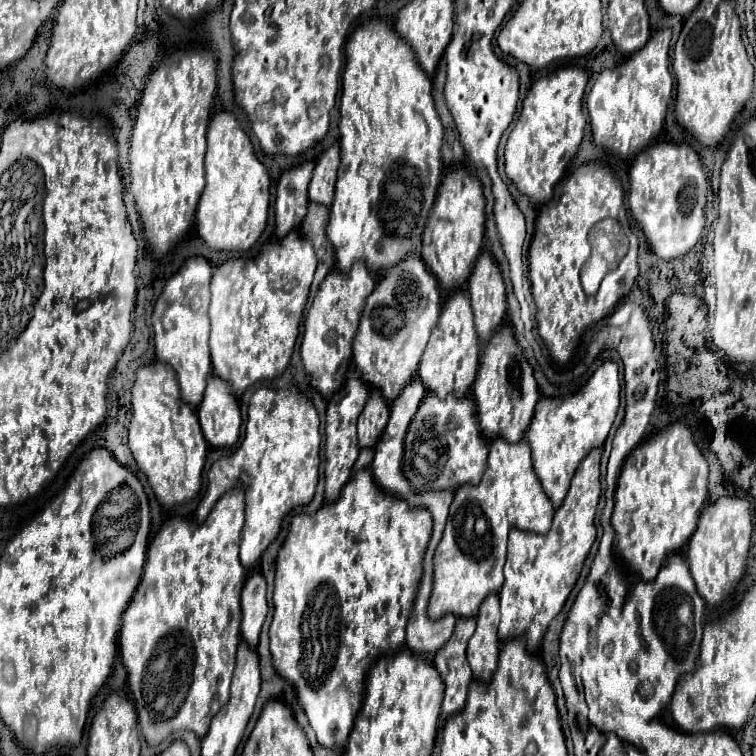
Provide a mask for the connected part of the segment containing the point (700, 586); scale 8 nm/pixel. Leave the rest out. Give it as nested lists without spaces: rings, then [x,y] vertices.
[[[719,497],[701,511],[697,529],[689,539],[685,555],[697,591],[707,603],[721,603],[729,593],[733,593],[735,585],[743,577],[751,529],[751,511],[745,497]]]

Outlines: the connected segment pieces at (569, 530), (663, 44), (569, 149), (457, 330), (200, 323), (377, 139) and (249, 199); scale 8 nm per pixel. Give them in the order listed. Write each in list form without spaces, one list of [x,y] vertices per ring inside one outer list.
[[[595,447],[577,467],[567,497],[555,509],[555,517],[549,533],[539,535],[539,533],[525,533],[519,529],[509,531],[509,555],[505,563],[505,581],[501,587],[499,639],[525,637],[527,649],[531,653],[539,651],[541,639],[549,623],[561,611],[565,599],[569,597],[581,573],[583,561],[587,559],[591,545],[595,543],[597,537],[595,515],[601,495],[599,461],[601,461],[601,449]]]
[[[671,29],[653,31],[643,49],[597,77],[585,101],[591,133],[597,145],[619,157],[633,157],[659,135],[674,86],[669,68],[669,45]]]
[[[561,67],[541,77],[529,89],[521,115],[509,133],[505,145],[505,173],[535,205],[543,205],[551,199],[557,181],[564,177],[565,167],[579,149],[587,123],[583,111],[587,81],[587,73],[579,67]]]
[[[455,291],[447,297],[439,323],[431,333],[431,339],[427,343],[427,349],[423,353],[423,359],[419,363],[419,379],[429,391],[439,391],[439,395],[455,393],[455,395],[467,395],[477,373],[479,365],[479,335],[475,331],[473,323],[473,311],[469,305],[469,295],[463,291]]]
[[[193,257],[185,261],[185,265],[167,279],[155,309],[153,309],[153,333],[155,333],[155,355],[159,361],[169,363],[175,373],[179,387],[183,391],[183,399],[187,403],[199,405],[205,391],[205,379],[211,373],[211,355],[209,355],[209,279],[213,267],[203,257]]]
[[[369,23],[351,33],[345,43],[341,87],[341,165],[337,171],[327,237],[333,243],[335,265],[339,271],[349,271],[357,259],[363,259],[367,267],[377,273],[391,267],[391,263],[397,263],[403,255],[419,251],[421,233],[441,183],[443,125],[433,105],[429,75],[419,67],[411,47],[399,39],[389,23]]]
[[[217,111],[207,127],[205,189],[197,205],[197,233],[217,251],[247,251],[261,237],[269,213],[269,175],[257,159],[251,139],[229,111]]]

